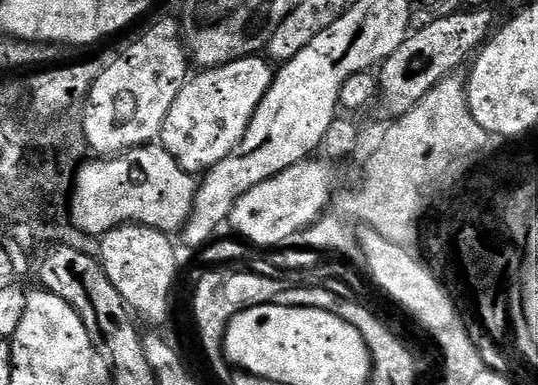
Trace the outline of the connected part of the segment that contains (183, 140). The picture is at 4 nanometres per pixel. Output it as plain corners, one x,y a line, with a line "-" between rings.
261,56
240,58
194,73
175,96
167,120
163,120
160,145
187,173
197,176
210,170
236,151
251,124
251,116
255,116
255,108
271,88
274,73
274,67

